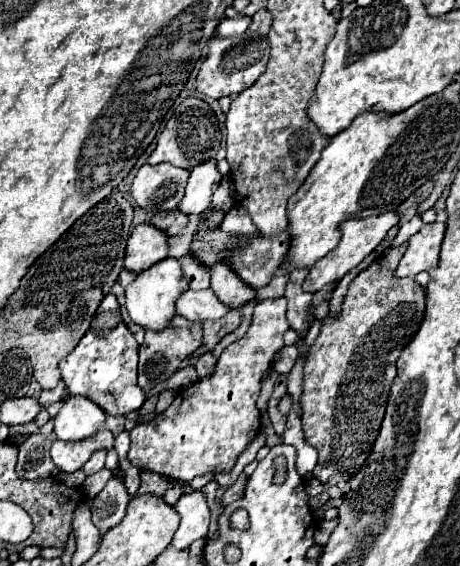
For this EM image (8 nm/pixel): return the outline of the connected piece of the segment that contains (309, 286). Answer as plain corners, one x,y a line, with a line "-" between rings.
384,213
384,215
378,215
378,217
366,217
366,219
348,219
344,223
340,223
340,231
342,231
342,239
340,243
328,253
324,255
322,259
318,259
318,263
314,263
314,267
310,269
308,277
306,277
306,291
310,293
316,293
320,291
324,285
328,283
334,283
334,281
340,281
350,269
354,269
364,257
368,257
376,247
378,243
386,237
386,233
398,225
400,217
398,213

